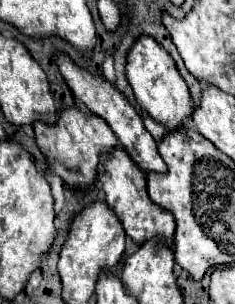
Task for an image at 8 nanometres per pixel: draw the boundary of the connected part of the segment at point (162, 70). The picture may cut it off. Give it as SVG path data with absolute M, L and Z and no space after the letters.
M140 36L128 50L126 78L142 110L146 110L154 120L162 122L166 128L180 128L184 118L192 114L192 98L186 82L178 74L172 56L152 36Z

